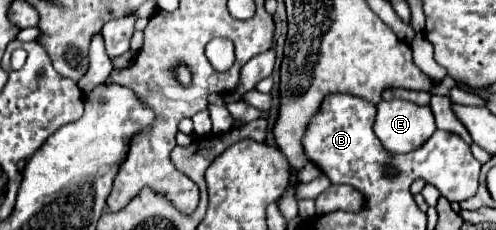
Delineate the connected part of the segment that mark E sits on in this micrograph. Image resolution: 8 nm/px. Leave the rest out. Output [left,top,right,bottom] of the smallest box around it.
[374,100,436,154]

